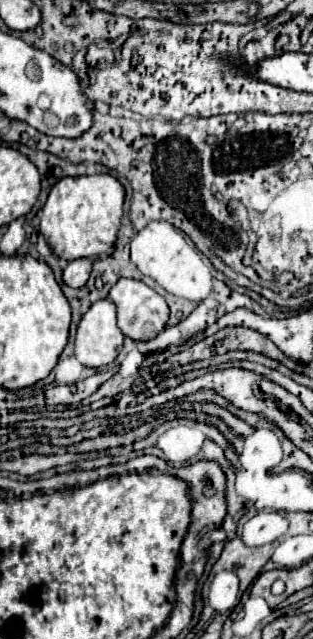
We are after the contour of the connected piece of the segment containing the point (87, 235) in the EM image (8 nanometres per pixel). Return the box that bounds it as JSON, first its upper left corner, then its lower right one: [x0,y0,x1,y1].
[40,173,124,261]

